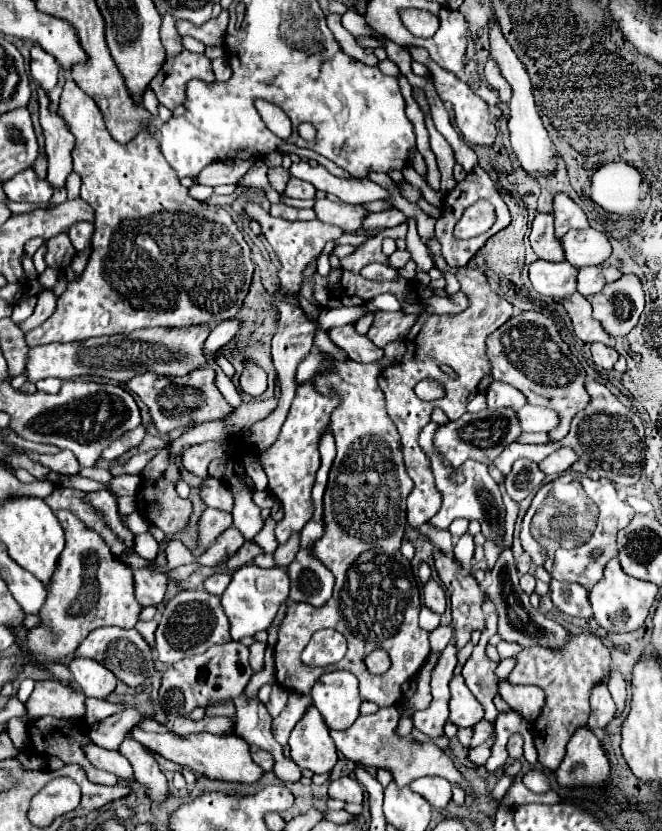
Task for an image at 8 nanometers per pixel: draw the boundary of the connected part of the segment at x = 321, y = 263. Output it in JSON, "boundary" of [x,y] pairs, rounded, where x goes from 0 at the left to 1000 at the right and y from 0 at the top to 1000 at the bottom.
{"boundary":[[[494,292],[480,310],[480,329],[486,333],[492,333],[492,329],[498,329],[497,306],[506,296],[506,292]]]}

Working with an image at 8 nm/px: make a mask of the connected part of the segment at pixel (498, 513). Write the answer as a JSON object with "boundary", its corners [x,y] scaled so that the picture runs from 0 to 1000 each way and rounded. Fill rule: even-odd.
{"boundary":[[[647,509],[637,519],[634,519],[634,526],[631,526],[631,533],[634,538],[640,540],[640,545],[647,548],[650,557],[653,557],[653,569],[659,574],[659,584],[668,593],[668,613],[650,625],[653,632],[665,634],[665,637],[674,637],[686,625],[692,622],[701,622],[707,627],[722,627],[728,632],[728,644],[737,649],[737,651],[746,651],[752,656],[761,653],[761,620],[764,620],[764,613],[761,613],[761,605],[758,605],[758,596],[755,596],[755,588],[752,588],[752,581],[740,574],[737,569],[737,562],[731,557],[722,557],[722,555],[713,555],[713,564],[710,564],[710,572],[704,574],[701,584],[689,586],[686,581],[680,581],[674,574],[677,569],[683,567],[680,557],[674,552],[668,552],[668,548],[656,540],[653,535],[653,523],[656,523],[656,516],[659,511],[656,509]],[[719,572],[719,574],[713,574]]]}

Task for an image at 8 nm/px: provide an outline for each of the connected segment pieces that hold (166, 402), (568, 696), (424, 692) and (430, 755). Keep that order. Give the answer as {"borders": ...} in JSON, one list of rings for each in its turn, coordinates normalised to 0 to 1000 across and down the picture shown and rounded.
{"borders":[[[[299,444],[278,454],[242,454],[236,449],[218,449],[193,458],[193,468],[202,471],[227,492],[233,514],[242,523],[251,523],[263,516],[296,514],[311,507],[329,507],[350,499],[353,490],[335,478],[326,461],[326,449],[320,444]]],[[[894,762],[864,764],[855,771],[855,781],[822,781],[804,776],[779,791],[779,803],[767,812],[773,823],[810,824],[825,834],[825,848],[816,863],[807,868],[807,894],[813,901],[813,918],[840,928],[855,909],[855,897],[864,882],[885,872],[891,858],[891,827],[900,819],[912,819],[921,807],[921,781]]],[[[653,786],[644,798],[637,800],[634,810],[631,810],[631,827],[628,827],[628,834],[613,841],[613,856],[607,856],[607,860],[622,860],[628,853],[644,853],[653,844],[653,836],[650,836],[650,810],[656,805],[656,800],[662,798],[662,791],[665,786]]],[[[583,851],[574,853],[565,860],[553,860],[553,863],[541,863],[538,870],[532,875],[526,875],[523,880],[498,880],[498,887],[505,889],[508,901],[523,911],[532,913],[538,918],[547,918],[553,923],[583,923],[592,928],[595,940],[610,947],[616,942],[622,942],[625,937],[637,935],[637,933],[668,933],[674,935],[683,945],[686,942],[698,942],[704,954],[713,954],[713,949],[701,942],[701,935],[695,933],[695,928],[686,923],[683,913],[662,901],[656,894],[625,894],[622,889],[601,889],[595,884],[595,875],[601,872],[604,858],[598,851]]]]}

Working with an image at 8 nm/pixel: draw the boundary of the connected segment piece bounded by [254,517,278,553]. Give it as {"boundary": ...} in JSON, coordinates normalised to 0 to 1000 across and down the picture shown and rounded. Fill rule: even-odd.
{"boundary":[[[405,622],[402,629],[399,629],[399,634],[396,634],[396,639],[384,649],[399,661],[399,665],[411,665],[420,658],[420,651],[414,646],[414,634],[417,634],[417,627]]]}

